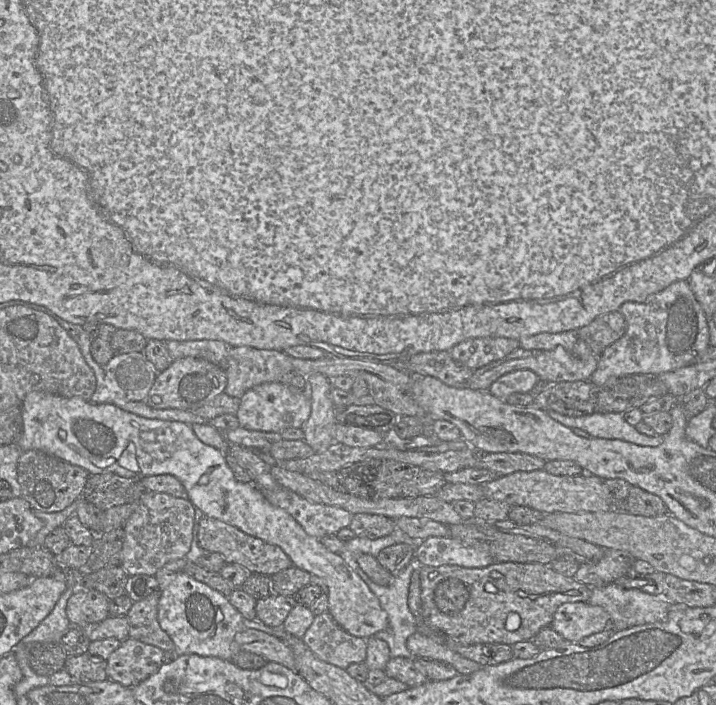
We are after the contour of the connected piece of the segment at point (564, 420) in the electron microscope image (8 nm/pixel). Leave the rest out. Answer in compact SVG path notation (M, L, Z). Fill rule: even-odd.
M547 407L547 413L561 424L587 432L590 436L604 439L619 439L639 446L657 447L664 436L647 436L629 424L623 413L593 413L581 416L565 416Z

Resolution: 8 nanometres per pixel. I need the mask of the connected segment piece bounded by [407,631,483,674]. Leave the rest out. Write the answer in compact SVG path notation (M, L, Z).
M418 631L407 639L407 648L414 658L425 657L440 661L452 666L458 674L471 674L483 667L481 664L463 657Z

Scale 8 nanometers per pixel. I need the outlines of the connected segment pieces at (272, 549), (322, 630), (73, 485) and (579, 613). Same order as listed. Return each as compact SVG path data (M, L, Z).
M206 515L199 522L198 541L202 550L217 552L223 556L226 564L239 564L250 573L271 576L293 566L290 558L279 546L269 544L257 537L244 533L235 526Z
M327 611L314 617L312 624L301 639L317 658L341 669L346 670L348 666L354 663L365 663L366 639L346 632Z
M39 450L22 451L17 462L17 481L21 488L21 497L33 509L47 513L60 512L80 499L89 475L82 467Z
M588 602L562 604L555 612L550 624L550 627L566 642L572 643L578 643L610 626L611 618L606 610Z

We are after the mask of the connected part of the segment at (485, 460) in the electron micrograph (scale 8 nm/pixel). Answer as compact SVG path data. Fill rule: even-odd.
M478 453L475 467L505 476L515 472L542 470L546 462L539 457L525 453Z

